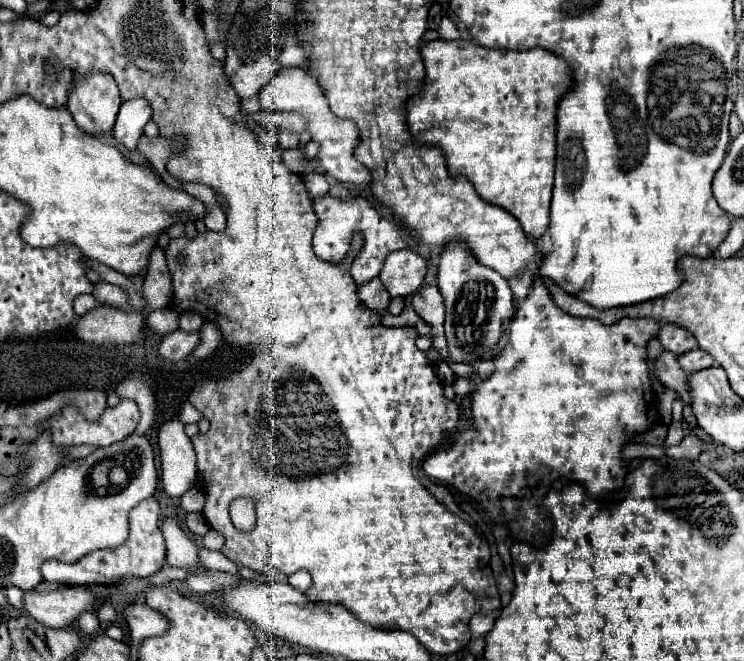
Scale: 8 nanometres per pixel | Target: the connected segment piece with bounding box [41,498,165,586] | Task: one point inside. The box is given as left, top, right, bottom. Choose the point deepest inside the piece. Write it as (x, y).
(143, 553)

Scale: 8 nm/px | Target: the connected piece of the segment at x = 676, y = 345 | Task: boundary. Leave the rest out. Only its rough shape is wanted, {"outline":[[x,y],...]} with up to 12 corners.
{"outline":[[663,324],[661,346],[673,354],[689,352],[697,340],[677,324]]}

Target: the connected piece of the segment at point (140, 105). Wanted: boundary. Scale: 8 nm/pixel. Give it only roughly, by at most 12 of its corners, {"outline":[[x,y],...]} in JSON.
{"outline":[[147,100],[121,104],[113,136],[135,150],[151,120]]}

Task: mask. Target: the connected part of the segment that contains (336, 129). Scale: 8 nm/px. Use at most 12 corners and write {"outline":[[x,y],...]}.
{"outline":[[279,68],[261,88],[269,112],[297,112],[335,180],[369,184],[353,122],[331,114],[307,70]]}

